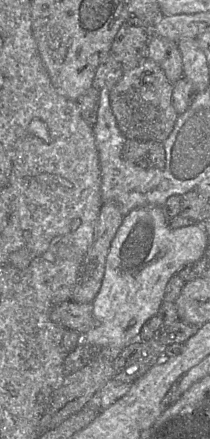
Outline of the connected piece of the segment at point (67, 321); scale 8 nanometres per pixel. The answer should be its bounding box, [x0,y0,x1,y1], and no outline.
[50,300,96,334]

